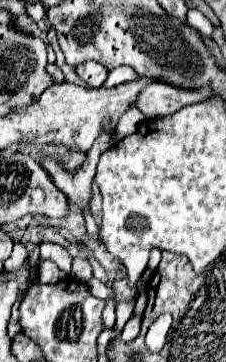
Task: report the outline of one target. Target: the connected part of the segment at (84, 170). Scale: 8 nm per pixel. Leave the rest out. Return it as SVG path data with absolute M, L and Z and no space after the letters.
M110 132L102 134L102 136L94 142L94 148L86 154L84 164L82 164L78 170L74 170L74 172L64 170L64 168L62 168L56 160L52 160L52 158L44 158L44 162L42 162L42 166L50 172L50 178L54 180L54 184L56 184L64 194L68 194L70 204L74 204L74 206L80 208L80 210L90 208L92 182L94 182L96 164L98 164L100 154L102 154L102 152L106 150L106 146L108 146L108 140L110 140Z

